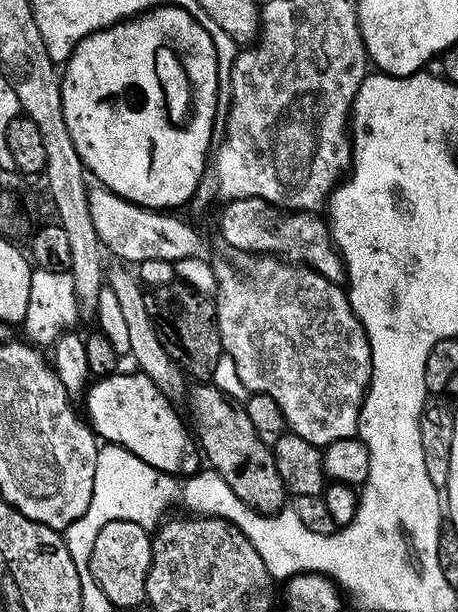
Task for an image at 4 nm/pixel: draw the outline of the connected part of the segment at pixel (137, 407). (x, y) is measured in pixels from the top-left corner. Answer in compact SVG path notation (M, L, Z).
M143 374L120 375L105 376L99 381L100 404L88 408L87 419L92 431L97 437L124 447L162 472L178 473L184 460L191 458L192 448L194 452L193 437L190 432L188 437L183 422L168 405L171 404L169 397L152 383L152 379Z

